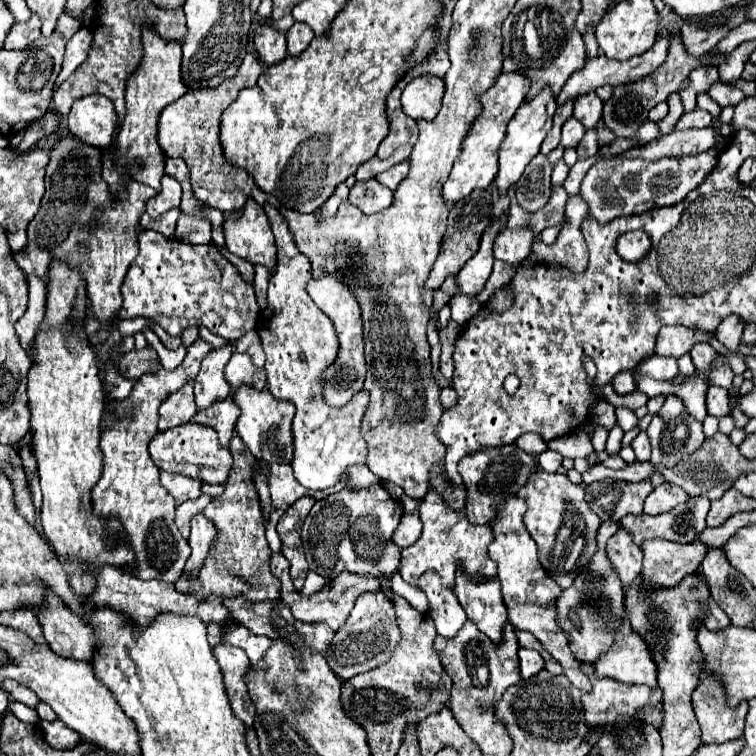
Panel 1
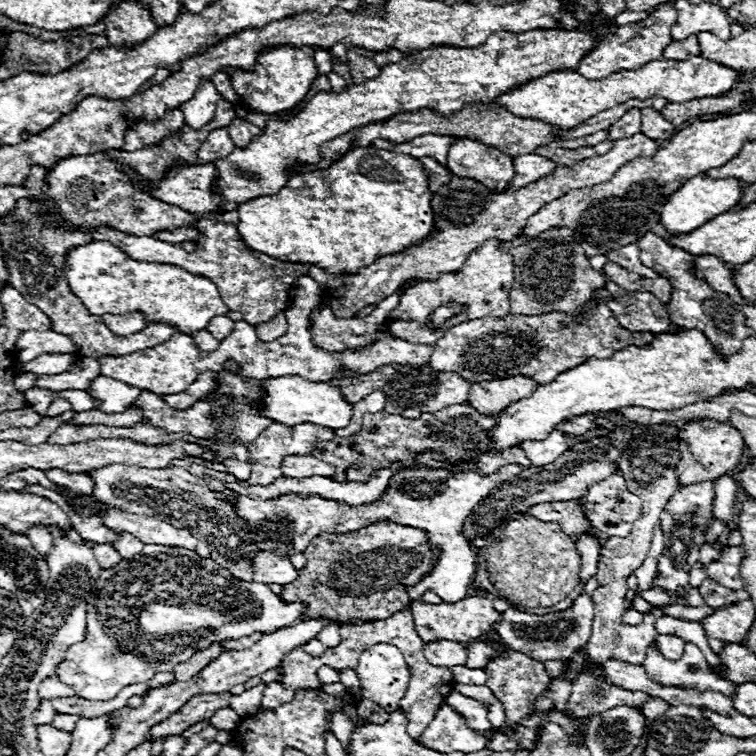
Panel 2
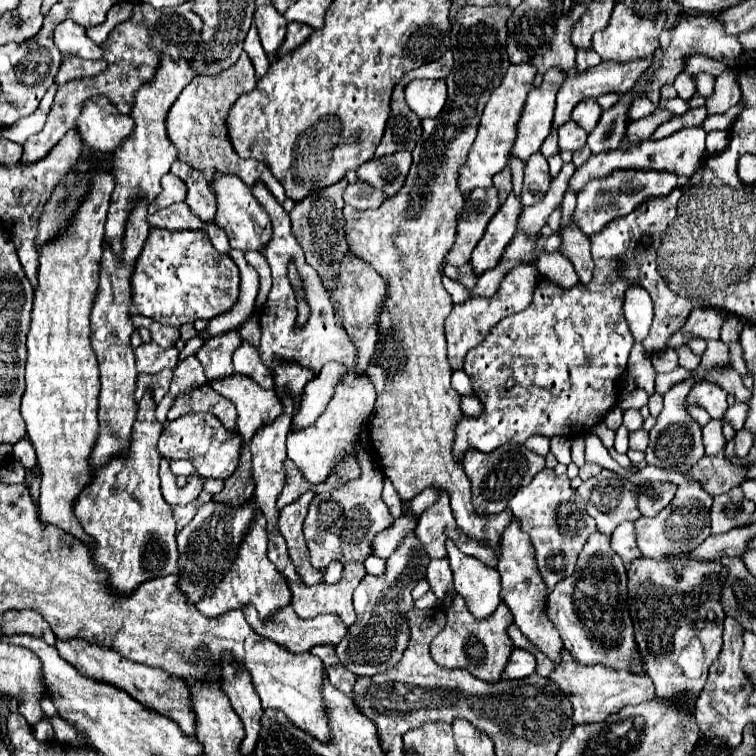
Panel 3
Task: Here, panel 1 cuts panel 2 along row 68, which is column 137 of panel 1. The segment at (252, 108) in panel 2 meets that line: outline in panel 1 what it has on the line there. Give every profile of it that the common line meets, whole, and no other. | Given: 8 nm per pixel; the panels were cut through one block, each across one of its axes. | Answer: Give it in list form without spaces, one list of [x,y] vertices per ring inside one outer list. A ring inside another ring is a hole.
[[[140,230],[138,244],[140,244],[140,252],[136,260],[130,264],[124,284],[120,288],[122,292],[122,308],[118,310],[120,320],[144,316],[160,324],[170,336],[180,336],[182,330],[188,326],[206,326],[216,336],[222,336],[232,342],[236,342],[256,326],[260,308],[256,304],[252,284],[242,280],[240,272],[218,252],[214,244],[192,246],[174,238],[166,238],[154,230]]]

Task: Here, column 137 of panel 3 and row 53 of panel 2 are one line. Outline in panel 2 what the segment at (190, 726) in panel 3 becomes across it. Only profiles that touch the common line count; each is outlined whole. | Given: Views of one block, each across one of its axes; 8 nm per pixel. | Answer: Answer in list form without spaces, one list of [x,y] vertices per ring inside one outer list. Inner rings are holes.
[[[688,36],[684,40],[674,40],[670,46],[664,48],[666,60],[688,60],[692,56],[700,56],[700,46],[696,42],[696,36]]]

